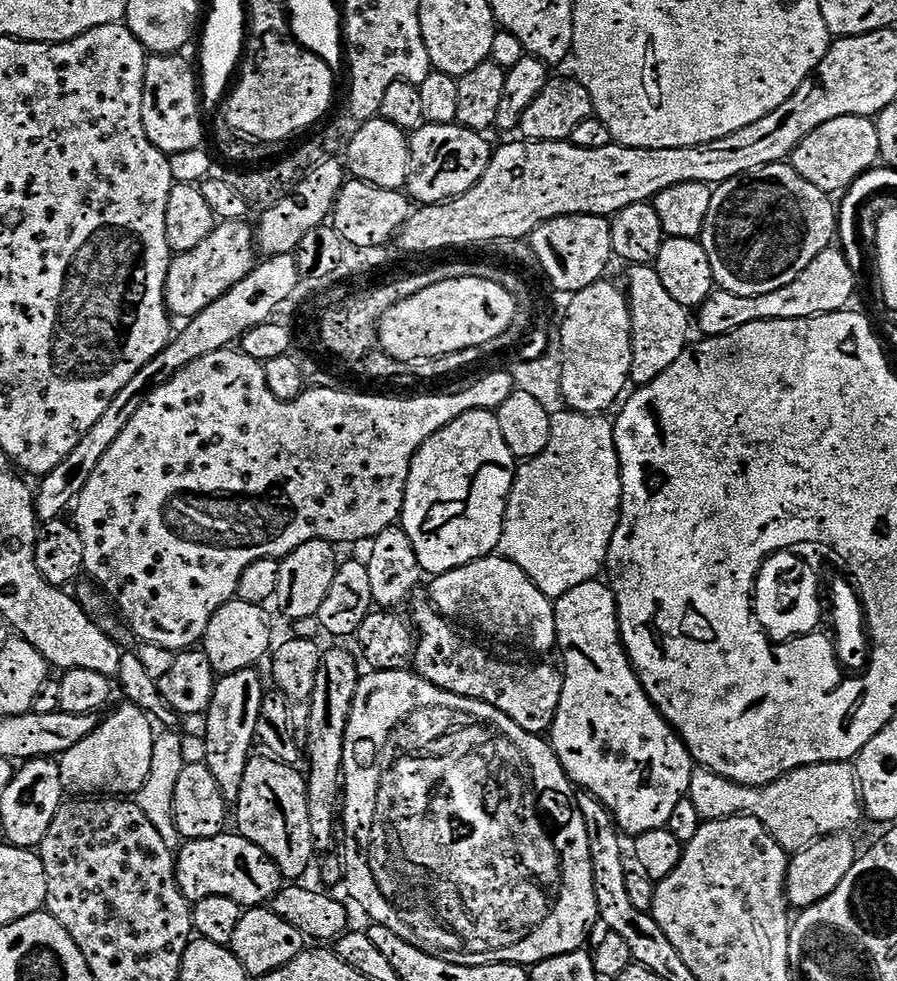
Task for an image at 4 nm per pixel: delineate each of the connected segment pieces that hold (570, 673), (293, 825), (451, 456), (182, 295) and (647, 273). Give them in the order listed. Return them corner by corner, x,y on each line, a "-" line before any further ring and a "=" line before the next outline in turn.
594,579
582,586
574,586
574,590
562,594
554,604
558,652
564,655
564,664
562,663
564,689
562,690
562,702
558,706
558,714
552,723
550,743
556,752
556,757
560,759
560,765
564,767
564,772
573,785
577,789
583,790
593,800
601,800
615,818
616,826
621,833
628,835
629,832
629,837
635,838
650,830
667,828
670,822
670,814
674,814
674,806
678,806
678,802
682,802
688,796
688,787
684,784
684,755
689,751
684,745
684,741
680,739
679,734
668,724
663,714
653,706
652,699
649,698
643,685
640,684
640,678
637,676
631,660
628,659
627,649
624,648
624,639
620,637
620,618
616,614
615,591
609,585
607,588
606,585
600,583
599,579
=
253,755
248,761
242,790
234,802
235,831
265,852
274,866
278,866
285,881
296,882
301,879
299,876
307,874
312,859
318,856
314,830
310,830
308,782
299,767
285,763
283,759
269,759
=
475,408
473,412
467,412
458,418
454,418
454,422
450,422
442,430
435,432
418,449
410,466
410,474
405,486
404,511
399,516
399,523
402,525
406,535
409,536
410,542
413,543
414,551
417,554
418,562
424,574
427,574
429,577
441,576
442,573
454,570
458,566
466,566
470,562
481,560
483,556
493,555
499,549
500,539
504,533
504,515
508,509
508,499
512,493
512,487
516,481
517,467
518,461
516,456
510,450
510,446
506,446
506,438
502,438
502,426
498,426
498,418
495,411
487,408
=
247,219
226,220
217,223
216,228
208,238
198,244
190,252
181,252
172,261
172,266
168,271
168,290
166,299
170,305
170,312
173,317
186,316
193,318
200,312
206,310
216,299
222,298
238,282
242,282
252,269
258,264
257,233
253,225
248,225
=
633,265
628,270
626,292
632,318
632,360
630,382
643,386
669,369
688,346
689,311
676,302
665,289
655,267

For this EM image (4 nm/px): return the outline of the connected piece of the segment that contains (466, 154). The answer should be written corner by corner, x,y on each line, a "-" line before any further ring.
424,123
417,130
411,133
410,147
412,150
412,170
408,173
406,192
413,201
421,205
442,204
469,190
484,177
486,167
486,152
484,156
485,137
474,131
472,128
464,128
461,124
430,124

